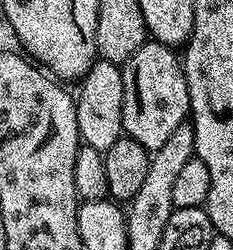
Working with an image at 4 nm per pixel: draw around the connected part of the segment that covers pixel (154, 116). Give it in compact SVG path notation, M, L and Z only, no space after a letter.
M143 43L123 64L124 96L122 97L122 121L124 135L138 141L148 152L162 149L162 145L190 115L188 86L184 76L181 56L165 43Z

